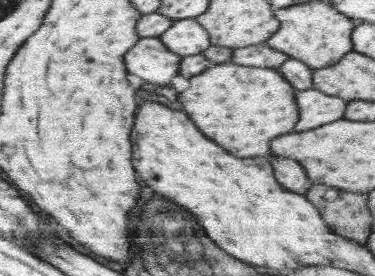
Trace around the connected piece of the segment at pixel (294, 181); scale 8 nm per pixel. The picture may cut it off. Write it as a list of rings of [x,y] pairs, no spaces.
[[[272,156],[276,175],[284,187],[301,194],[307,194],[314,187],[314,181],[308,177],[308,171],[300,161],[292,157]]]

